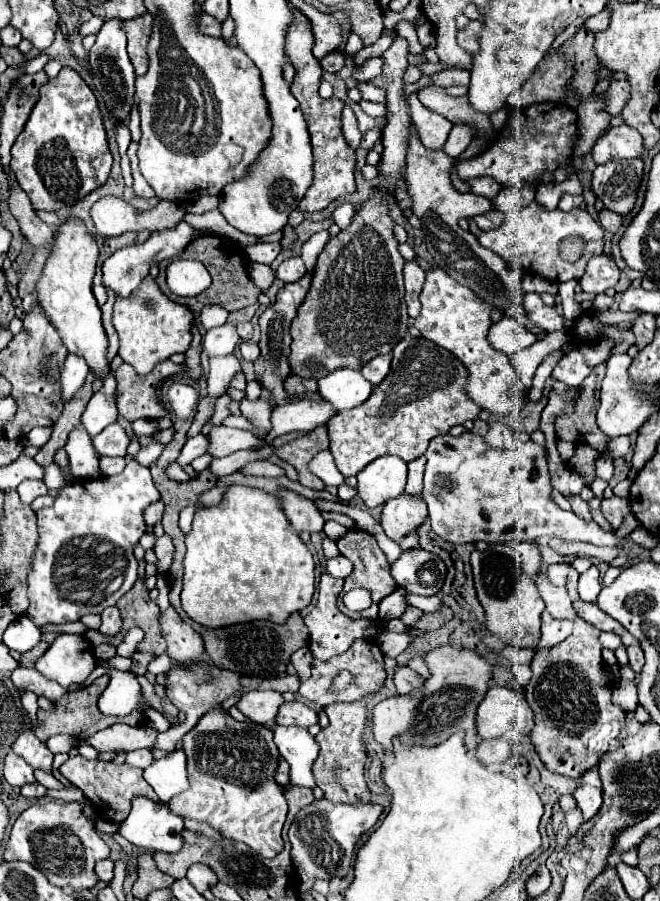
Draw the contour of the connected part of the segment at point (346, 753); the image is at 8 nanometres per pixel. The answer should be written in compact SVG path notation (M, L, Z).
M371 696L345 704L335 702L325 708L325 714L329 718L329 726L323 728L315 740L321 746L321 752L313 764L313 774L317 780L317 786L325 792L325 798L331 802L345 802L345 804L357 804L361 802L363 794L369 790L363 780L363 766L365 766L365 750L363 750L363 726L367 722L365 718L365 704L371 702Z

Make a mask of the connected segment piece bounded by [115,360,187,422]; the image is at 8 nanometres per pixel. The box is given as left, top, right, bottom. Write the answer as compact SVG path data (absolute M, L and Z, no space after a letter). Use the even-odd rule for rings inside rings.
M171 360L159 362L153 372L139 376L133 366L121 364L115 370L117 376L117 408L123 418L129 422L137 418L163 418L167 412L157 398L157 388L163 380L185 372L183 364L173 364Z

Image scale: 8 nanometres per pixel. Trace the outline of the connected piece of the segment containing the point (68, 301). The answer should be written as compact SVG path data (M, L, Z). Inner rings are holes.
M79 218L65 220L55 234L43 274L35 286L35 294L39 306L43 308L47 320L59 332L67 350L83 356L89 368L99 374L99 380L103 380L109 374L105 362L107 336L101 324L101 308L91 292L97 260L99 260L99 246L91 236L91 232L87 230L87 226L83 224L83 220Z

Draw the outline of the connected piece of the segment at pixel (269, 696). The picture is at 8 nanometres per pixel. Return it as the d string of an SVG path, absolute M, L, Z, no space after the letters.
M253 690L241 696L237 702L237 708L243 712L245 718L257 722L257 724L267 724L275 720L279 706L283 704L283 696L279 692L263 692L263 690Z

